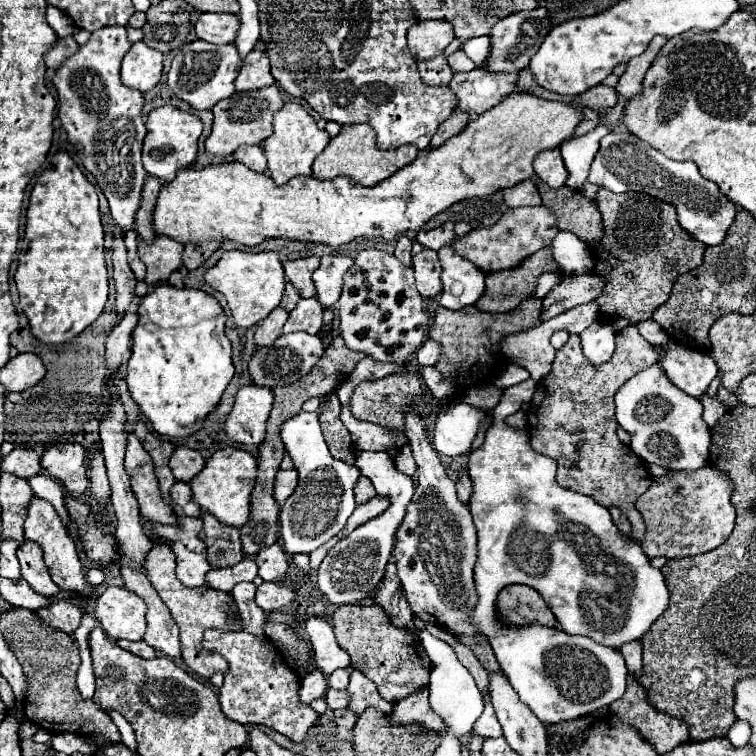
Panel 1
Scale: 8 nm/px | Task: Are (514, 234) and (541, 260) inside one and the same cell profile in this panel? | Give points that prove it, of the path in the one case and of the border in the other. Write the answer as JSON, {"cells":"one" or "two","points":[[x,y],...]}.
{"cells":"two","points":[[487,274],[517,267],[524,259],[533,255],[536,251],[551,246]]}

